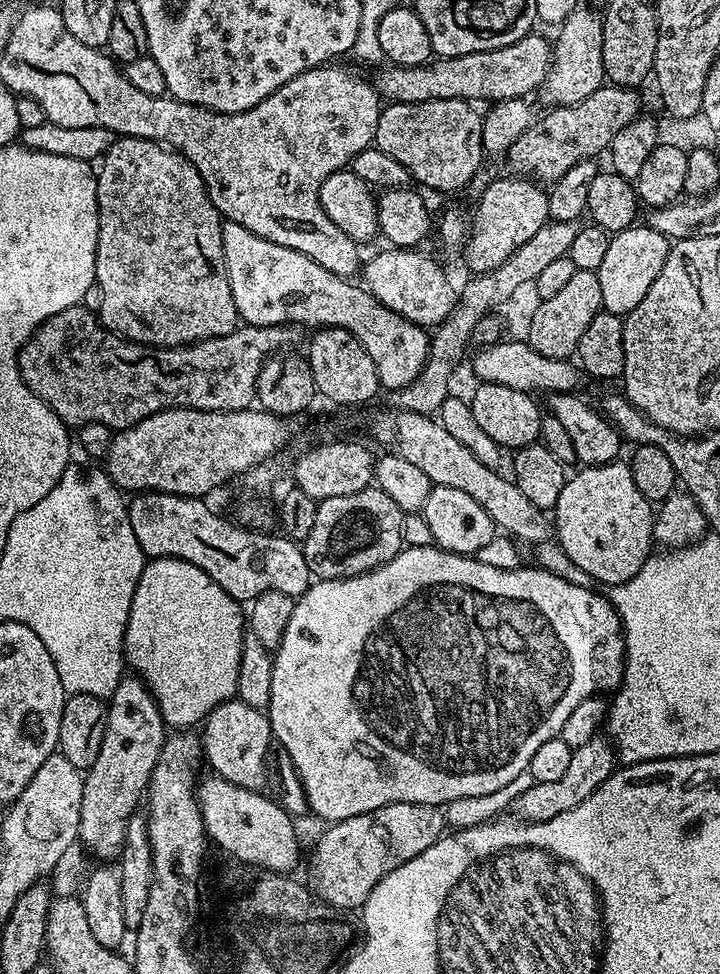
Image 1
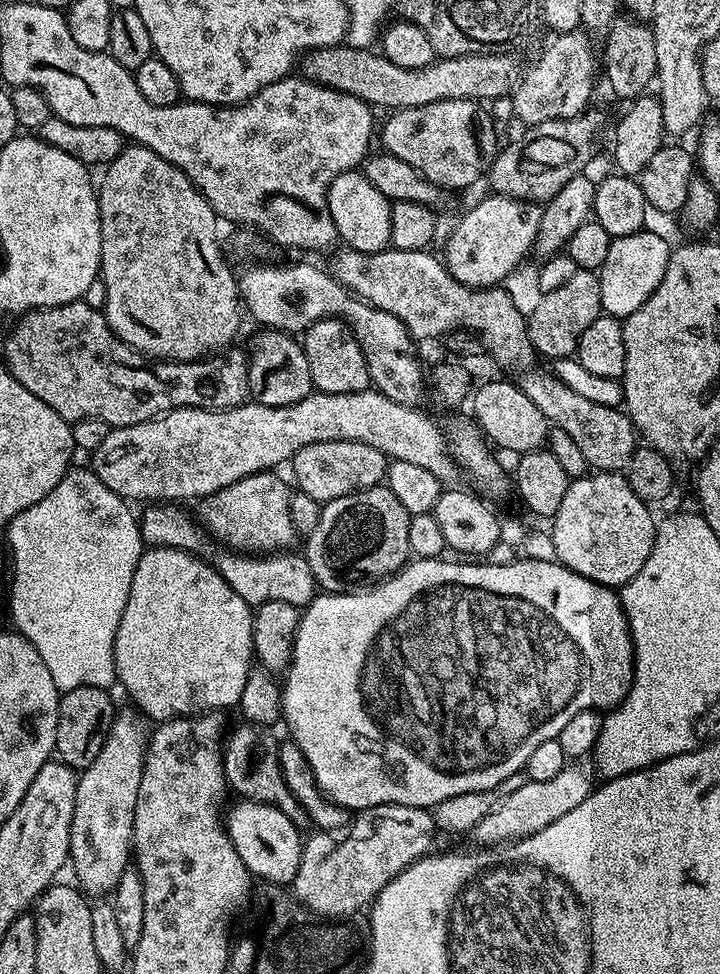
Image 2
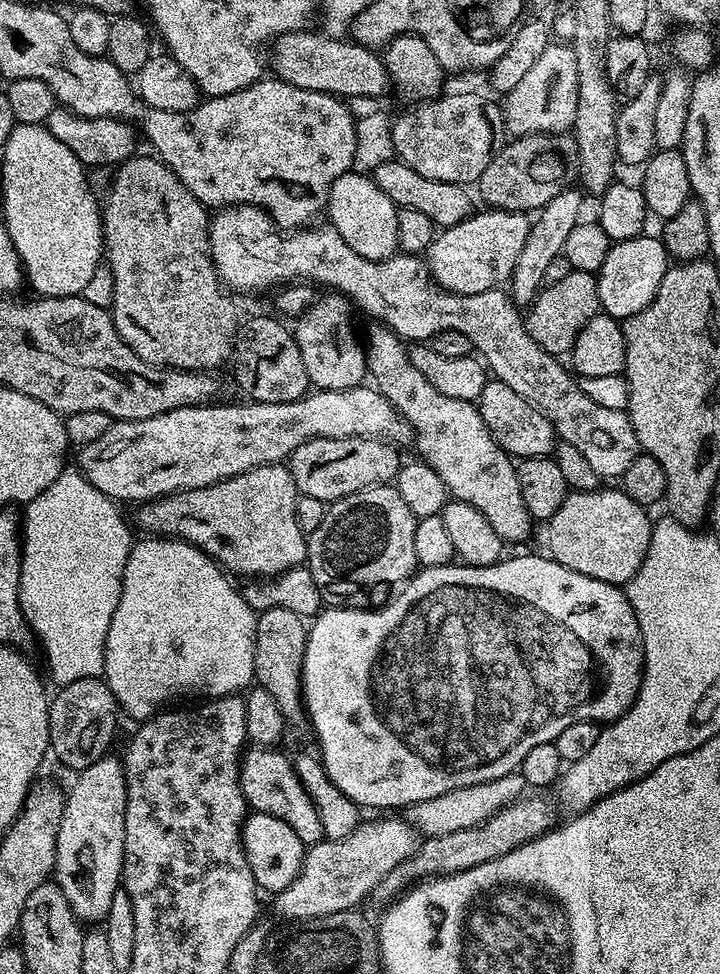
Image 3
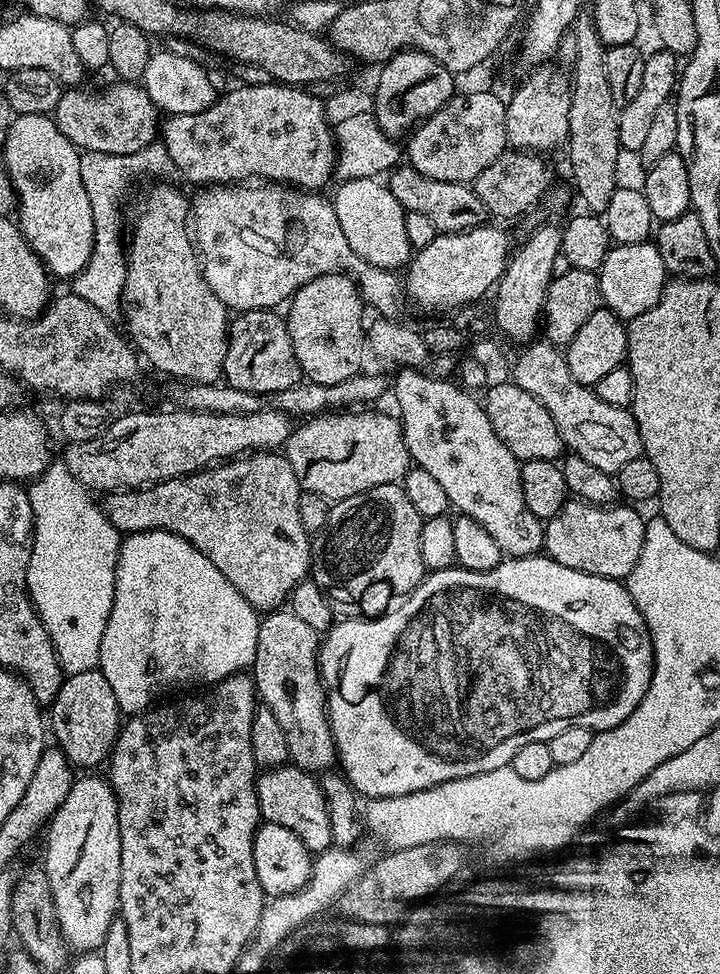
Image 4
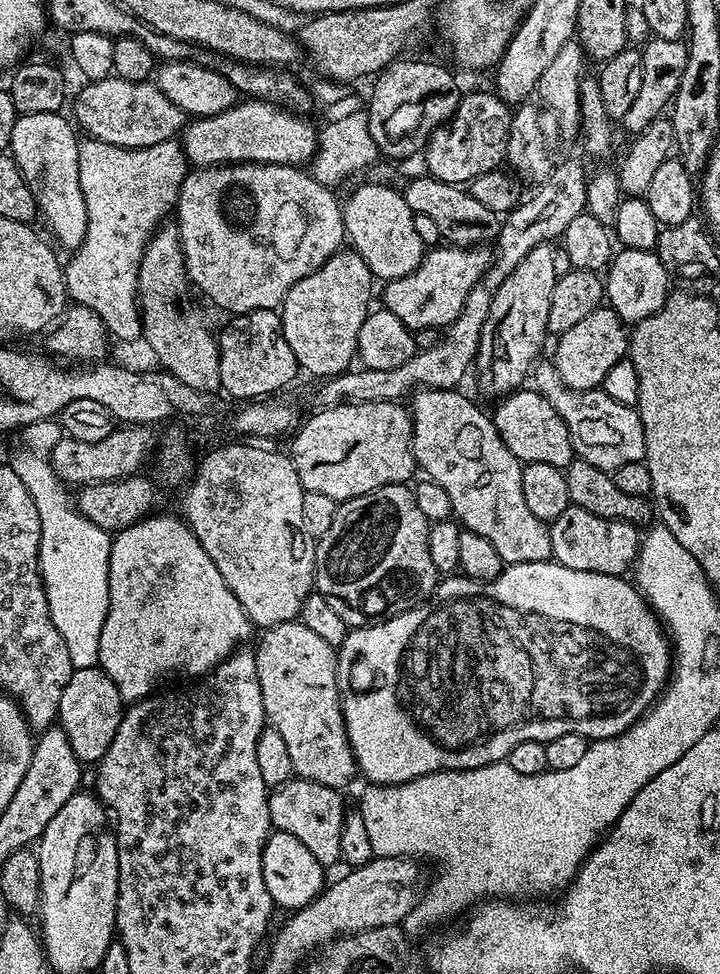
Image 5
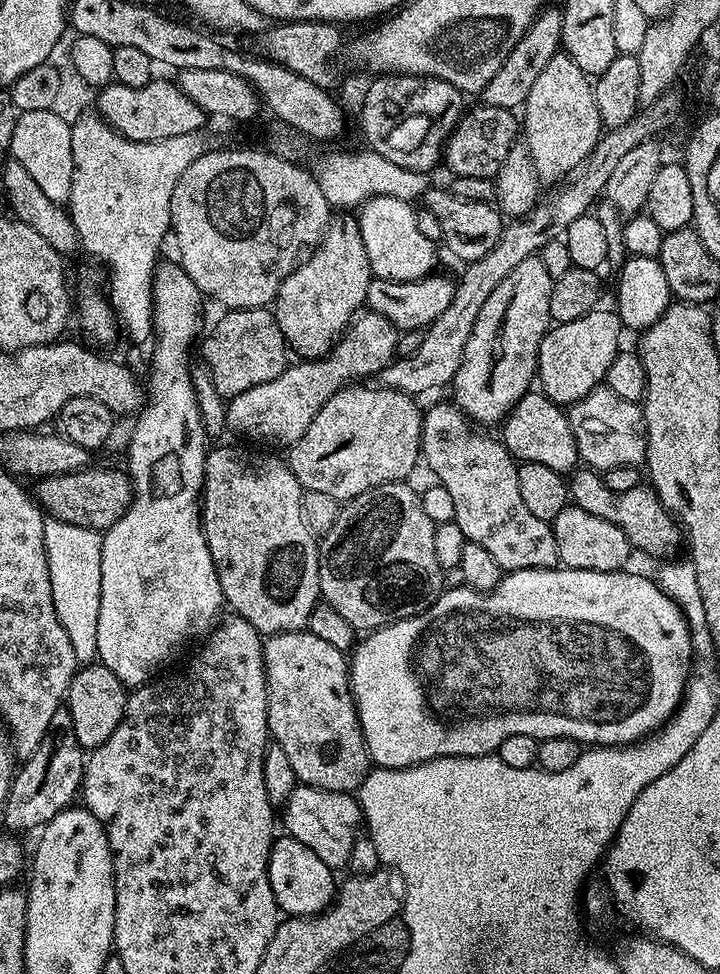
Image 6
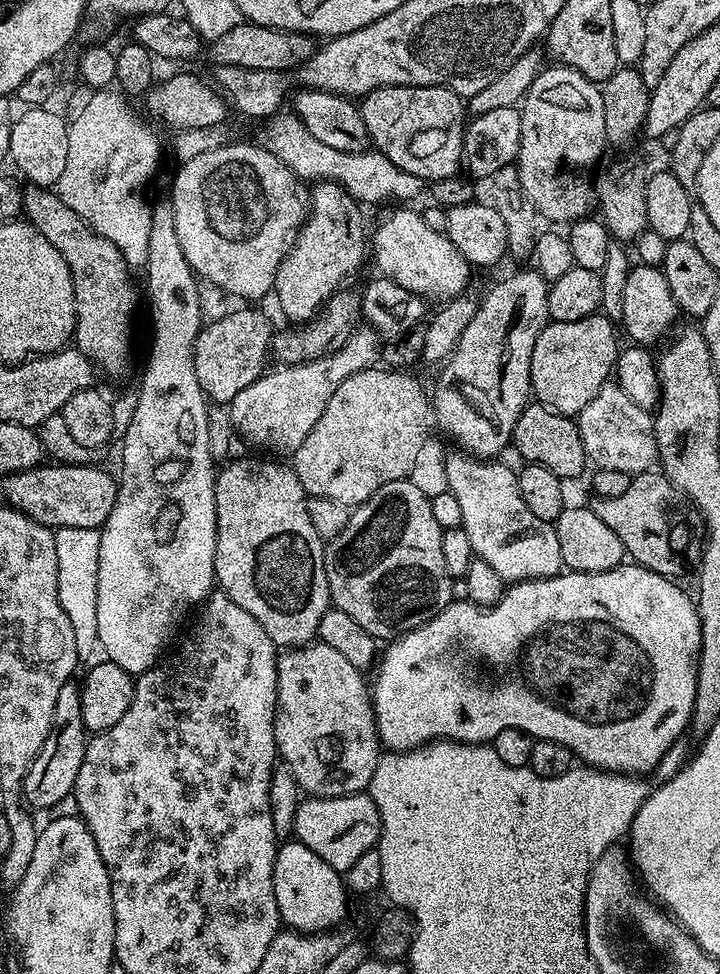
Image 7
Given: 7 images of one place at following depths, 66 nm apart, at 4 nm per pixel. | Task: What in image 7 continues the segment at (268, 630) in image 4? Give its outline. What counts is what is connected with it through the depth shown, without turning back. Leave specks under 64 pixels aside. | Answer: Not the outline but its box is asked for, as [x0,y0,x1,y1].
[274,642,382,797]

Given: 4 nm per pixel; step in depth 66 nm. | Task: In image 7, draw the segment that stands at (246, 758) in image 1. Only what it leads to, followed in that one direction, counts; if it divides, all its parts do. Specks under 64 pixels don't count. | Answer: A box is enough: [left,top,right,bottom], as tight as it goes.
[295,792,380,874]

